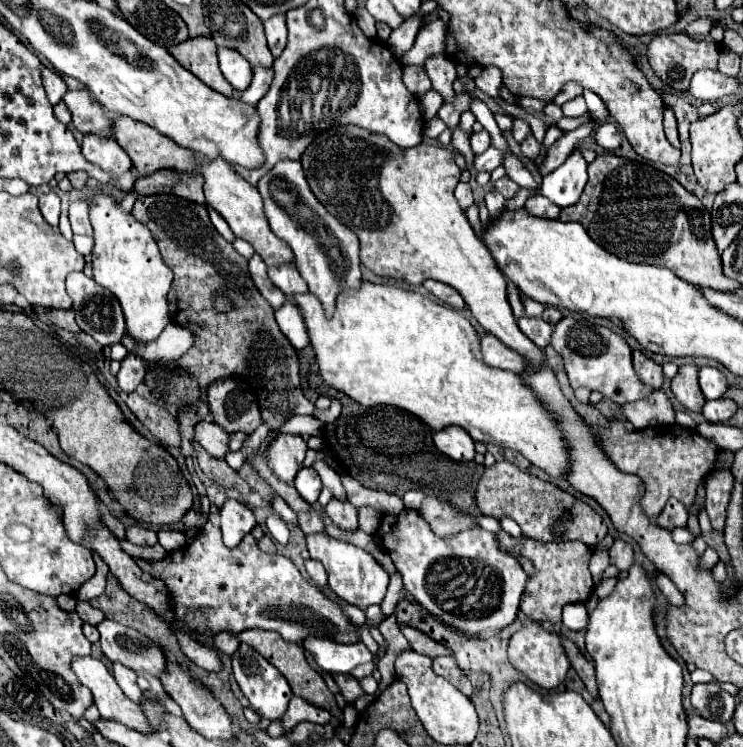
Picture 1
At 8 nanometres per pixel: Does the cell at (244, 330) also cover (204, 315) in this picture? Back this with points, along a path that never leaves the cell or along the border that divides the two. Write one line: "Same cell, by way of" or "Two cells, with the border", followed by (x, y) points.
Same cell, by way of (222, 325)

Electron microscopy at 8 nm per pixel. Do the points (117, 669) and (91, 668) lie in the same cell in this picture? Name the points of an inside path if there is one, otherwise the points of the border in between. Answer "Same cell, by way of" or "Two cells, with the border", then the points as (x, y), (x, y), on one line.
Two cells, with the border (111, 671), (124, 695), (130, 701), (141, 704)

